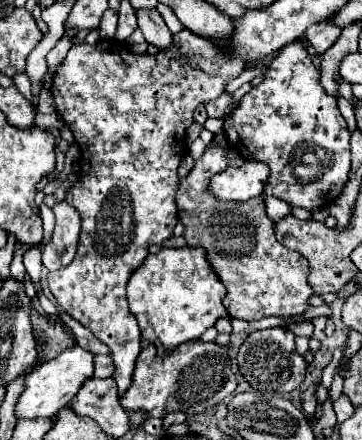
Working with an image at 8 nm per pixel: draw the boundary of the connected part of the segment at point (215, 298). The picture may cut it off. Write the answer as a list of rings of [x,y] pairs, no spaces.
[[[164,247],[158,253],[148,255],[146,261],[134,271],[134,275],[128,281],[130,313],[136,317],[142,337],[148,339],[158,349],[158,357],[166,357],[166,353],[180,343],[198,339],[206,329],[214,327],[214,323],[222,317],[230,319],[233,333],[249,335],[269,327],[311,321],[318,316],[327,317],[331,311],[328,304],[309,306],[304,313],[294,319],[267,317],[247,322],[228,315],[228,311],[222,305],[224,295],[226,287],[218,281],[216,273],[210,269],[206,253],[202,249],[192,249],[192,247],[180,247],[180,249]]]

